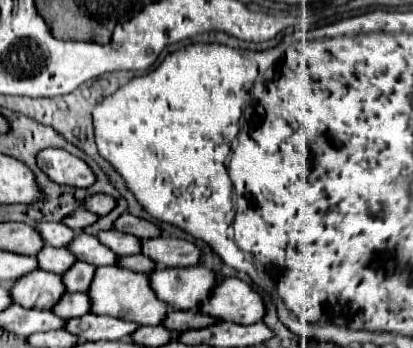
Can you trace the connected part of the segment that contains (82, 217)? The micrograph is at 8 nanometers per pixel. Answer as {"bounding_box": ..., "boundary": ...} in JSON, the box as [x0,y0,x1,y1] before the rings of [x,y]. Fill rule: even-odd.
{"bounding_box":[61,209,97,231],"boundary":[[[77,209],[77,211],[73,211],[71,215],[67,215],[61,223],[65,223],[69,229],[73,229],[73,231],[81,231],[83,227],[87,227],[87,225],[91,225],[91,223],[95,223],[97,221],[97,215],[95,213],[91,213],[91,211],[85,211],[85,209]]]}

